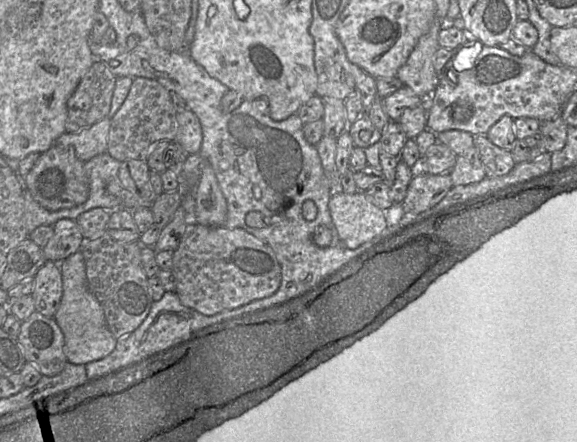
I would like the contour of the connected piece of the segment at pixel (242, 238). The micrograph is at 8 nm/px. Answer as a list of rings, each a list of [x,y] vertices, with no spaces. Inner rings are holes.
[[[190,223],[173,251],[170,269],[180,302],[210,316],[272,295],[281,282],[281,267],[272,248],[242,228]]]

